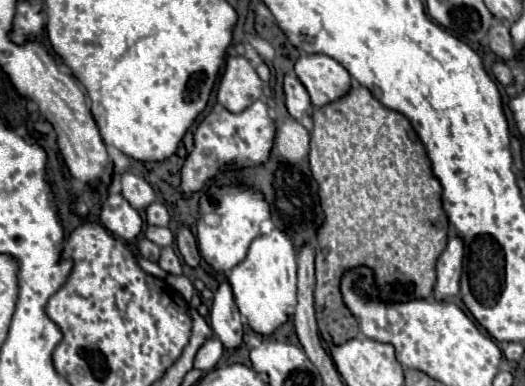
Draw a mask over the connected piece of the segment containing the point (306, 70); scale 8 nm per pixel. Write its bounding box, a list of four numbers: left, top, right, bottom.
[296,55,350,107]

